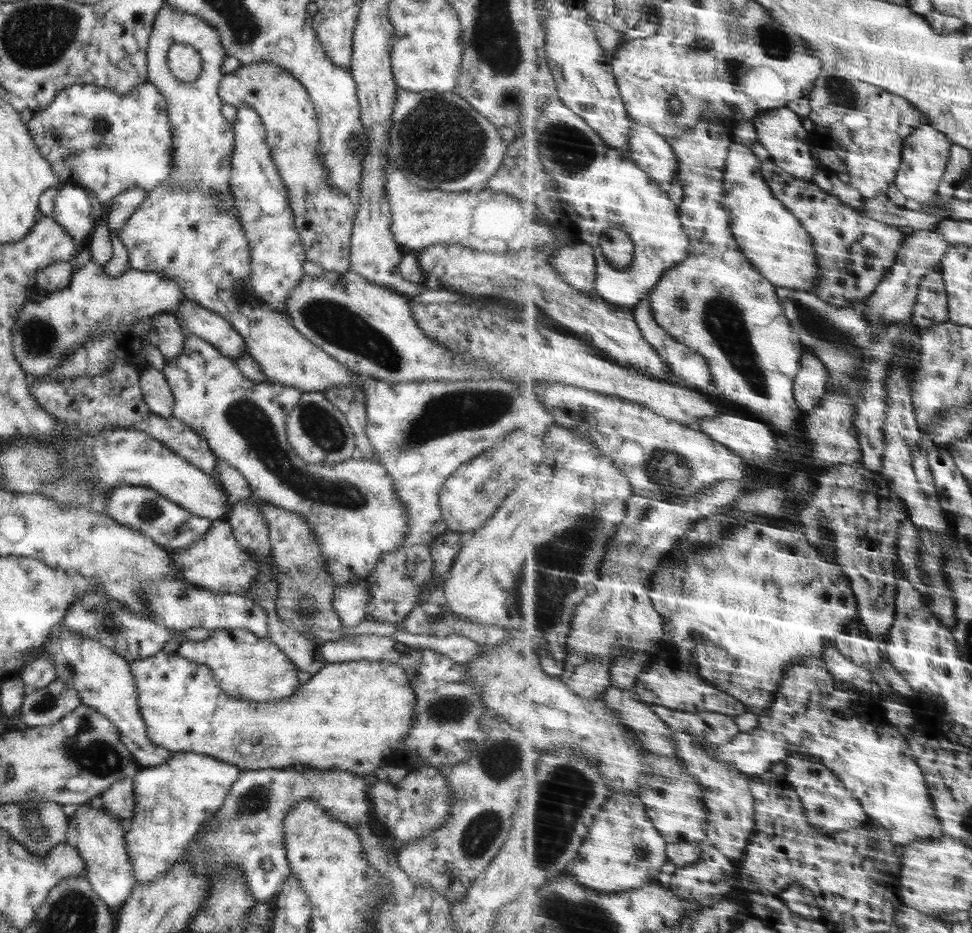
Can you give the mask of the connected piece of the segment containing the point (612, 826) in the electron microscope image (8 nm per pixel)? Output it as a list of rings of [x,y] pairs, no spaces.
[[[615,794],[608,799],[596,823],[590,829],[586,844],[572,866],[572,872],[586,887],[600,893],[633,891],[659,880],[662,866],[670,860],[669,844],[648,816],[646,804],[639,796]]]

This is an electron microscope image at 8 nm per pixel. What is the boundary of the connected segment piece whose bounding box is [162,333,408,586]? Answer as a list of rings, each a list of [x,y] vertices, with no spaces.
[[[186,333],[183,345],[184,347],[182,347],[180,355],[170,362],[166,361],[162,371],[166,381],[168,381],[168,385],[170,385],[172,396],[174,397],[172,418],[182,421],[184,424],[190,426],[199,436],[202,436],[202,439],[207,441],[212,452],[220,458],[220,460],[224,460],[224,462],[230,464],[232,468],[236,468],[236,470],[246,479],[251,491],[254,492],[256,496],[260,496],[262,501],[284,508],[286,512],[294,512],[294,514],[298,514],[300,518],[304,518],[304,520],[312,526],[312,532],[314,532],[314,538],[318,540],[320,552],[322,552],[322,556],[326,556],[325,570],[329,573],[330,578],[332,578],[332,581],[334,581],[336,585],[346,586],[346,584],[356,584],[358,581],[366,580],[370,575],[370,572],[374,569],[374,565],[378,563],[380,555],[402,547],[402,539],[404,539],[406,529],[408,529],[406,508],[404,508],[404,504],[398,500],[398,496],[396,496],[396,492],[394,492],[392,479],[380,463],[366,459],[355,460],[350,458],[333,465],[308,464],[296,454],[294,449],[292,449],[292,446],[287,440],[287,433],[285,430],[286,417],[293,408],[298,406],[300,397],[304,392],[298,390],[297,387],[284,386],[283,384],[270,382],[254,382],[246,379],[240,373],[240,370],[232,359],[224,356],[217,348],[214,348],[214,345],[209,344],[202,338],[198,338],[198,336]]]

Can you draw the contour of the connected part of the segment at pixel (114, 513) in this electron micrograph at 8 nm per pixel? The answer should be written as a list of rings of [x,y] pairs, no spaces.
[[[124,485],[122,488],[113,488],[106,497],[106,510],[108,516],[118,524],[142,533],[168,550],[190,546],[202,539],[212,525],[211,520],[194,516],[164,495],[142,486]]]

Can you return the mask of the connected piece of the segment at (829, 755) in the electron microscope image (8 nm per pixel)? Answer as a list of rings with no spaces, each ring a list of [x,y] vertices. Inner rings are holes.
[[[810,657],[806,663],[786,667],[774,705],[760,715],[756,730],[740,733],[731,743],[723,745],[704,736],[697,738],[708,752],[714,752],[718,760],[734,764],[750,781],[766,775],[775,764],[794,753],[822,759],[861,800],[871,820],[890,831],[902,860],[907,844],[947,836],[930,795],[929,781],[907,737],[885,717],[878,702],[866,697],[853,684],[834,677],[825,658]]]

